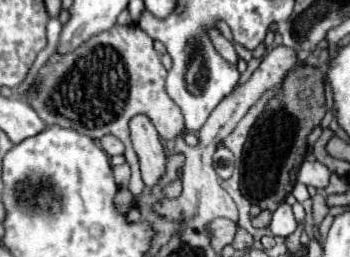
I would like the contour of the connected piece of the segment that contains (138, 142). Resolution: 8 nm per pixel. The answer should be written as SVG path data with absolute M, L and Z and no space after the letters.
M134 116L130 120L130 134L134 150L140 158L142 180L148 188L154 188L166 170L166 152L158 132L146 116Z

